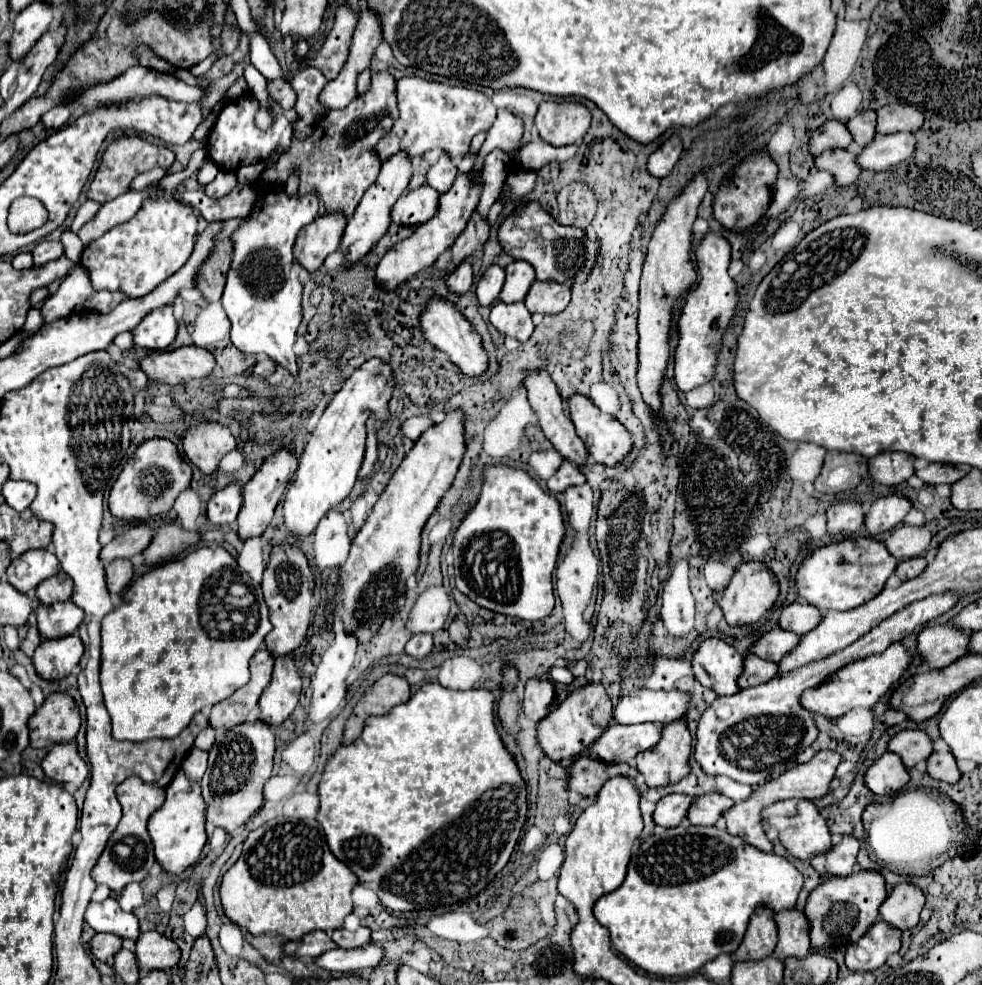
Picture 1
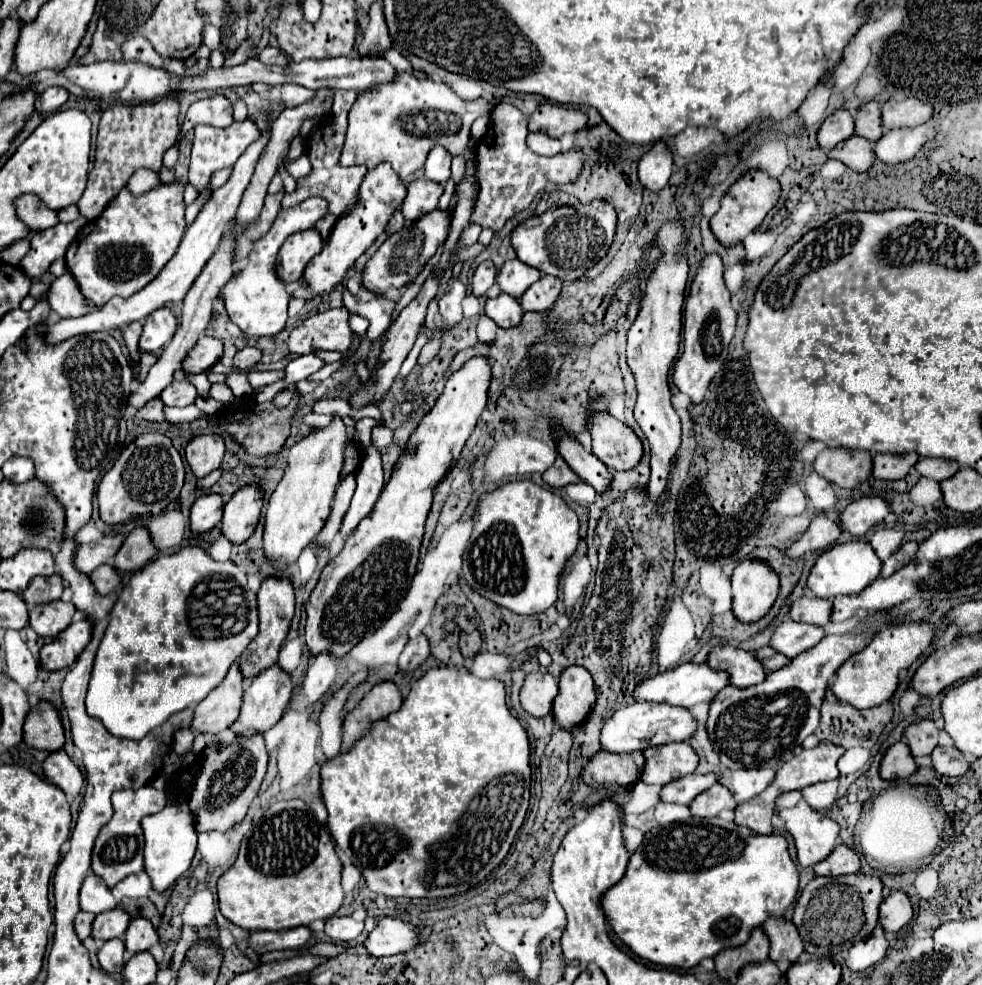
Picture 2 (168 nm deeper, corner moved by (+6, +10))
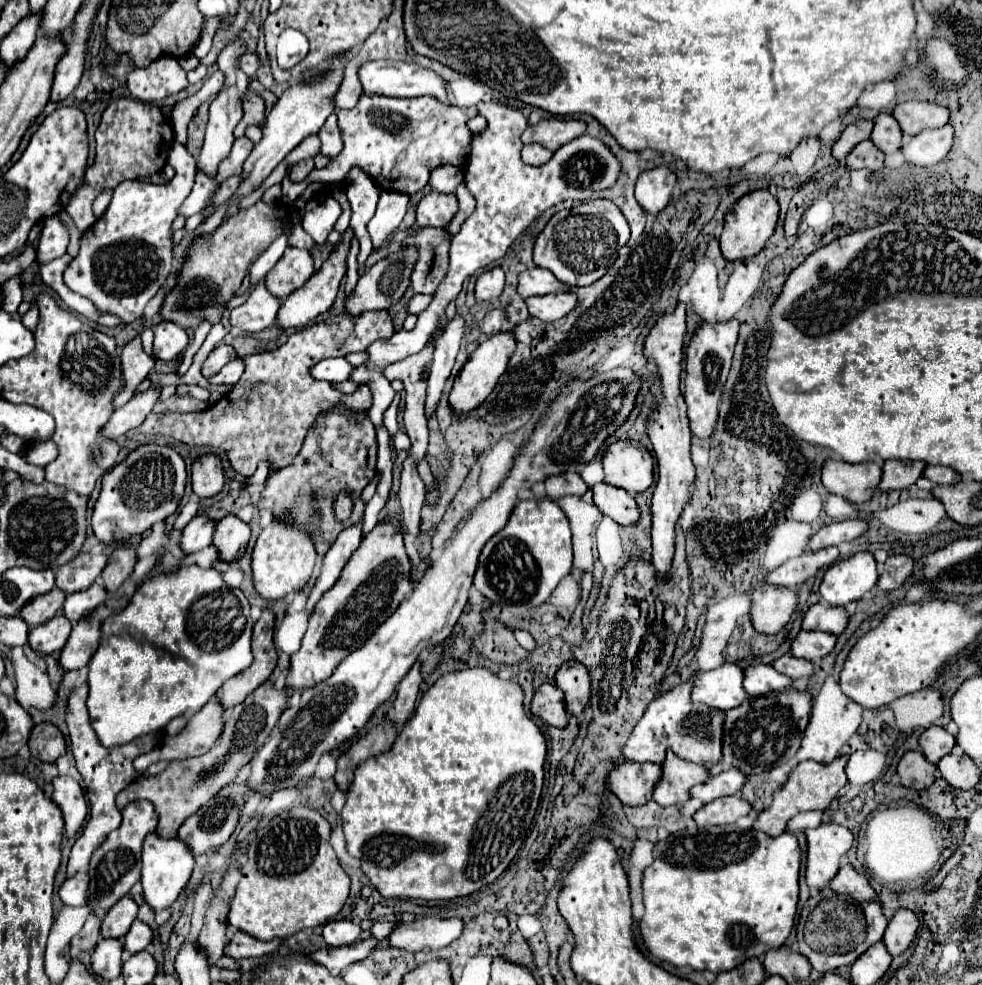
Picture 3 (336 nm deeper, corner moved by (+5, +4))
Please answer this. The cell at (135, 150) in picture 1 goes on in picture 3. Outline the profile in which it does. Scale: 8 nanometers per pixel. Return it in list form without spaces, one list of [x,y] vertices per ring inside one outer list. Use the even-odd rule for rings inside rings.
[[[119,98],[111,102],[103,112],[101,124],[95,132],[95,140],[95,162],[85,170],[83,184],[77,188],[69,206],[65,208],[81,232],[95,224],[91,204],[101,190],[115,188],[123,180],[143,180],[163,170],[163,166],[167,164],[167,152],[173,144],[173,130],[171,122],[161,114],[161,106],[153,102],[141,102],[135,98]]]

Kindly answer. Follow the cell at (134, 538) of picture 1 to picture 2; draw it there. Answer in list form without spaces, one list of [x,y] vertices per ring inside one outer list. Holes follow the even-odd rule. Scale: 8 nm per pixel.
[[[114,534],[114,536],[102,536],[100,540],[90,542],[90,544],[82,544],[76,550],[76,566],[82,572],[90,574],[100,564],[112,564],[122,542],[124,542],[124,536]]]

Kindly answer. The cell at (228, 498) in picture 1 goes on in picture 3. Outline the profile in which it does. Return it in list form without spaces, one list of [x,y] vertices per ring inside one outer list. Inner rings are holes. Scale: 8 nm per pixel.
[[[195,516],[187,528],[183,528],[183,538],[181,538],[181,550],[185,554],[193,554],[197,550],[203,550],[211,544],[213,540],[213,530],[215,522],[203,516]]]

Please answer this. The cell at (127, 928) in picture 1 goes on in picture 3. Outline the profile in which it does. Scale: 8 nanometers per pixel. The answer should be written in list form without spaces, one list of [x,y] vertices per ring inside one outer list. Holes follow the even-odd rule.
[[[77,872],[75,876],[67,878],[61,884],[59,898],[69,906],[85,906],[87,904],[87,886],[89,886],[87,872]]]

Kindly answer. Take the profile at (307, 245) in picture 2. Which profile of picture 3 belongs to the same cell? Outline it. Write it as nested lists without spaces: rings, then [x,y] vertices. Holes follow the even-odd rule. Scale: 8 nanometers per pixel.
[[[287,248],[281,260],[267,272],[265,286],[273,296],[285,298],[297,288],[301,288],[313,272],[313,258],[307,250]]]

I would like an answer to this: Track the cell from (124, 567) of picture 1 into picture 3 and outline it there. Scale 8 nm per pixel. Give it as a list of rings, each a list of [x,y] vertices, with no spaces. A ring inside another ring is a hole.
[[[93,584],[89,586],[89,590],[85,592],[75,592],[75,594],[67,594],[67,600],[63,604],[63,614],[71,620],[77,622],[85,616],[89,616],[99,604],[103,604],[107,600],[107,590],[103,590],[101,584]]]

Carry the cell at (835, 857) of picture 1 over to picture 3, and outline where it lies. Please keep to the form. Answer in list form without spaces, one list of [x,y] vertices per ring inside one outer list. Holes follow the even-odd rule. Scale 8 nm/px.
[[[849,864],[841,866],[841,870],[837,872],[837,876],[831,882],[831,890],[837,894],[847,894],[855,898],[857,902],[877,902],[879,900],[877,892],[871,888],[867,878]]]

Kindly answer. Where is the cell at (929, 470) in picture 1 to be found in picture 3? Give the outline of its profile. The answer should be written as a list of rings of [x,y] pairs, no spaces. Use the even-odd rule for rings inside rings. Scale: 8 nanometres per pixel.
[[[927,466],[923,476],[935,484],[957,484],[961,480],[961,476],[947,466]]]

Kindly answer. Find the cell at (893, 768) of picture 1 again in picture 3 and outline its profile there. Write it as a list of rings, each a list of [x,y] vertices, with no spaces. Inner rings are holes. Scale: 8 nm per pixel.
[[[921,750],[905,752],[897,766],[901,784],[905,788],[913,788],[913,790],[929,788],[935,782],[935,770],[937,770],[937,766],[933,766]]]

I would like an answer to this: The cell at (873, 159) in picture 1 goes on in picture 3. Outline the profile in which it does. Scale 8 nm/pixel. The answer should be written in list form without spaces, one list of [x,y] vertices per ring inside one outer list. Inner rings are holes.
[[[945,124],[937,130],[923,130],[909,138],[903,146],[905,160],[915,166],[935,166],[943,162],[953,146],[953,126]]]

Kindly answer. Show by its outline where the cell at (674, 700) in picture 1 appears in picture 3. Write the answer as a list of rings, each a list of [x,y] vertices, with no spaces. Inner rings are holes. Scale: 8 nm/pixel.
[[[723,664],[707,672],[697,672],[693,682],[693,700],[705,702],[711,708],[731,710],[749,698],[743,688],[743,668],[737,664]]]

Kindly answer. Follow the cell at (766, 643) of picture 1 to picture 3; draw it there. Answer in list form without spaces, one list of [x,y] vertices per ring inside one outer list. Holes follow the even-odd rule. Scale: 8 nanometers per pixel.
[[[801,630],[793,640],[791,654],[805,660],[817,660],[827,656],[837,644],[837,636],[829,632],[805,632]]]

